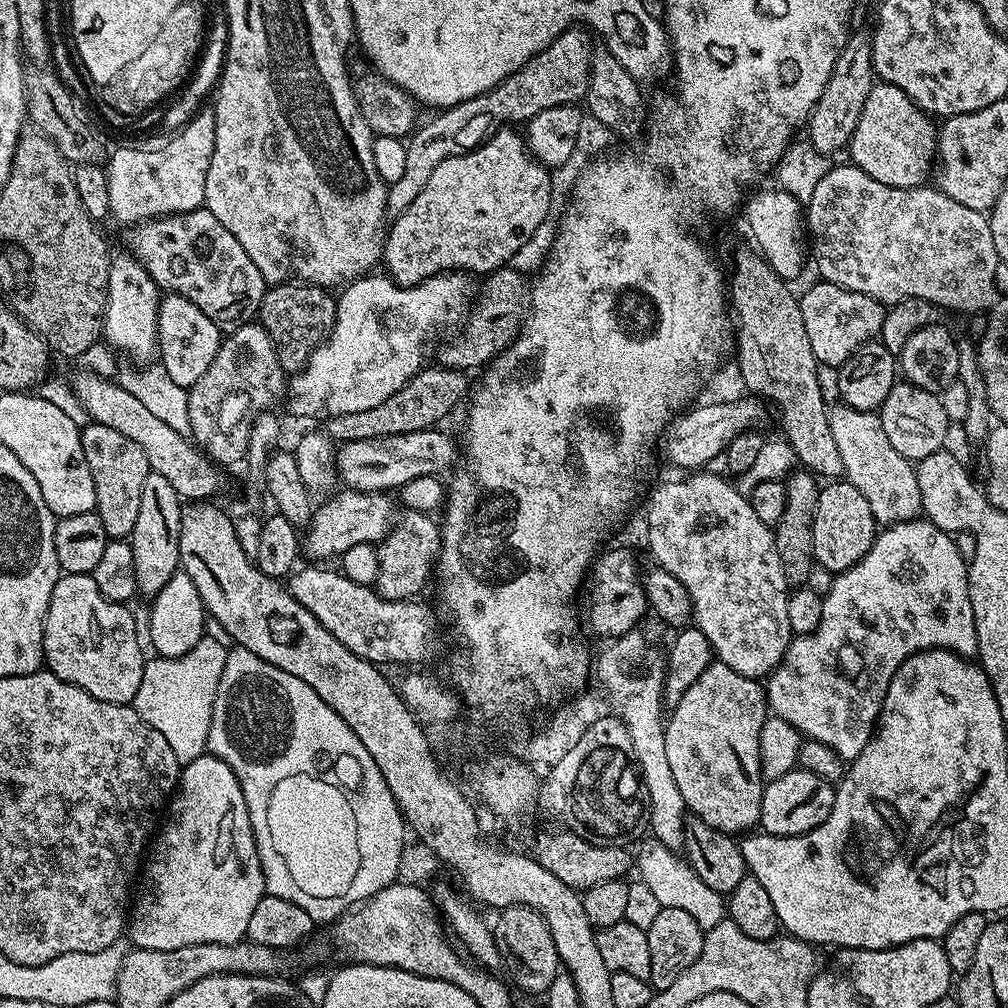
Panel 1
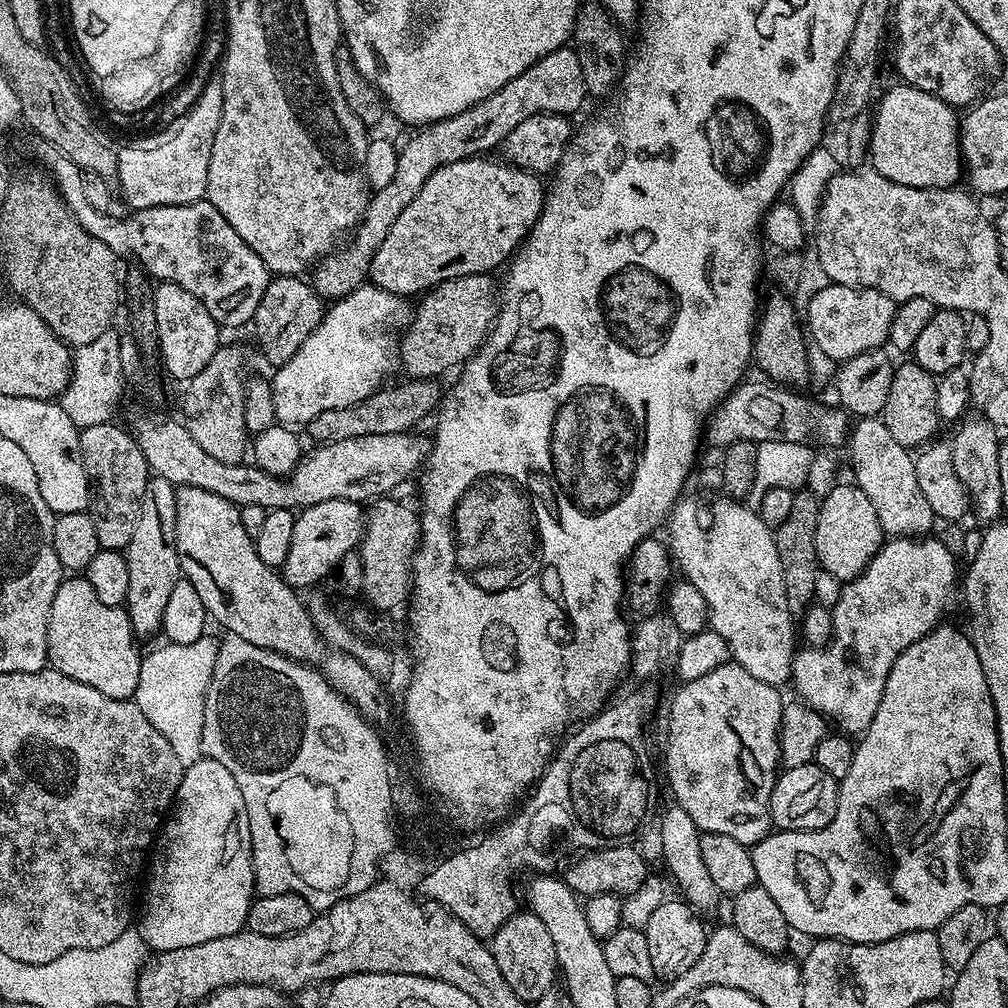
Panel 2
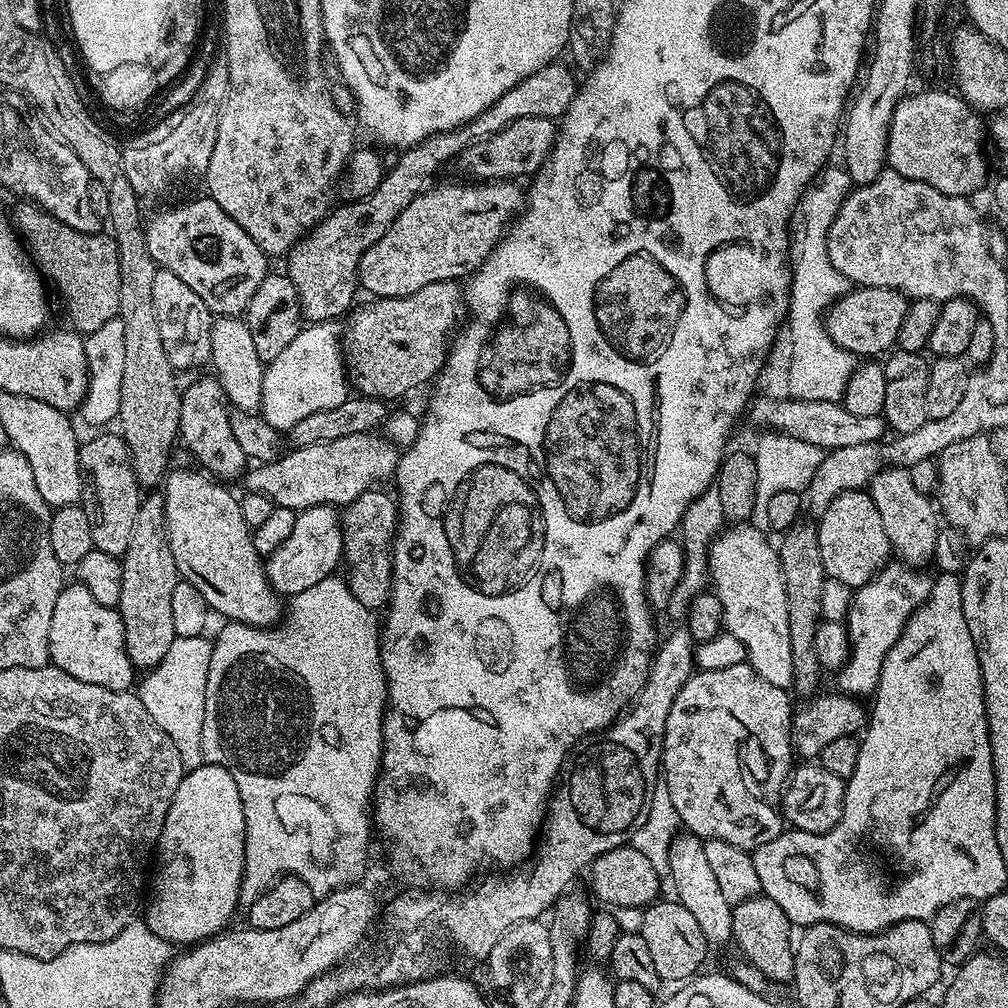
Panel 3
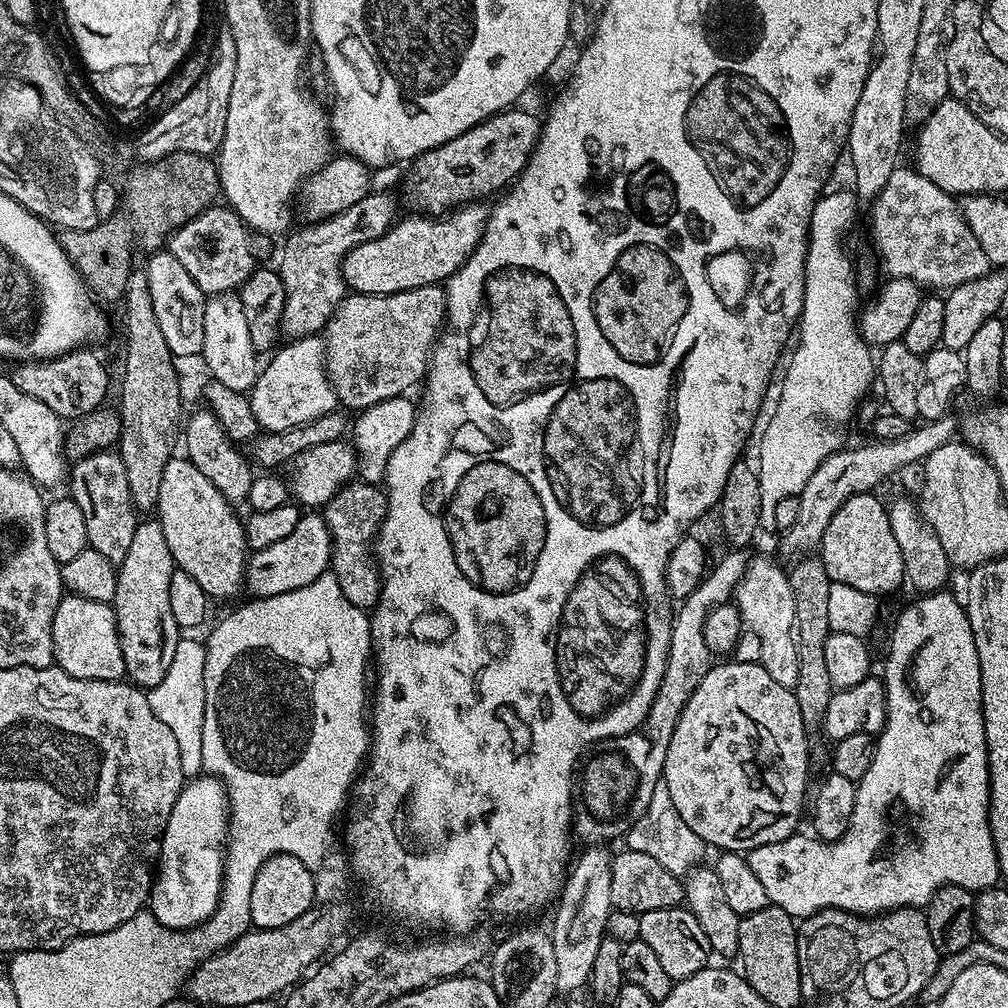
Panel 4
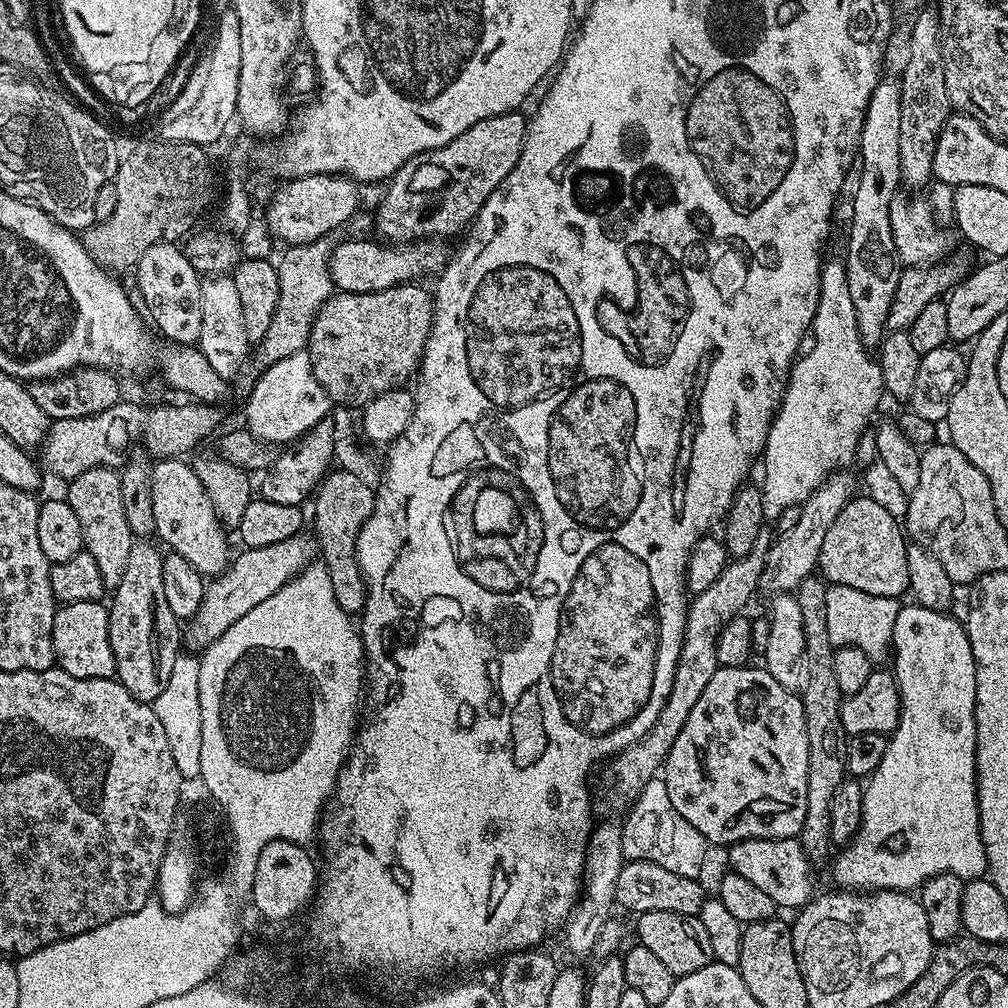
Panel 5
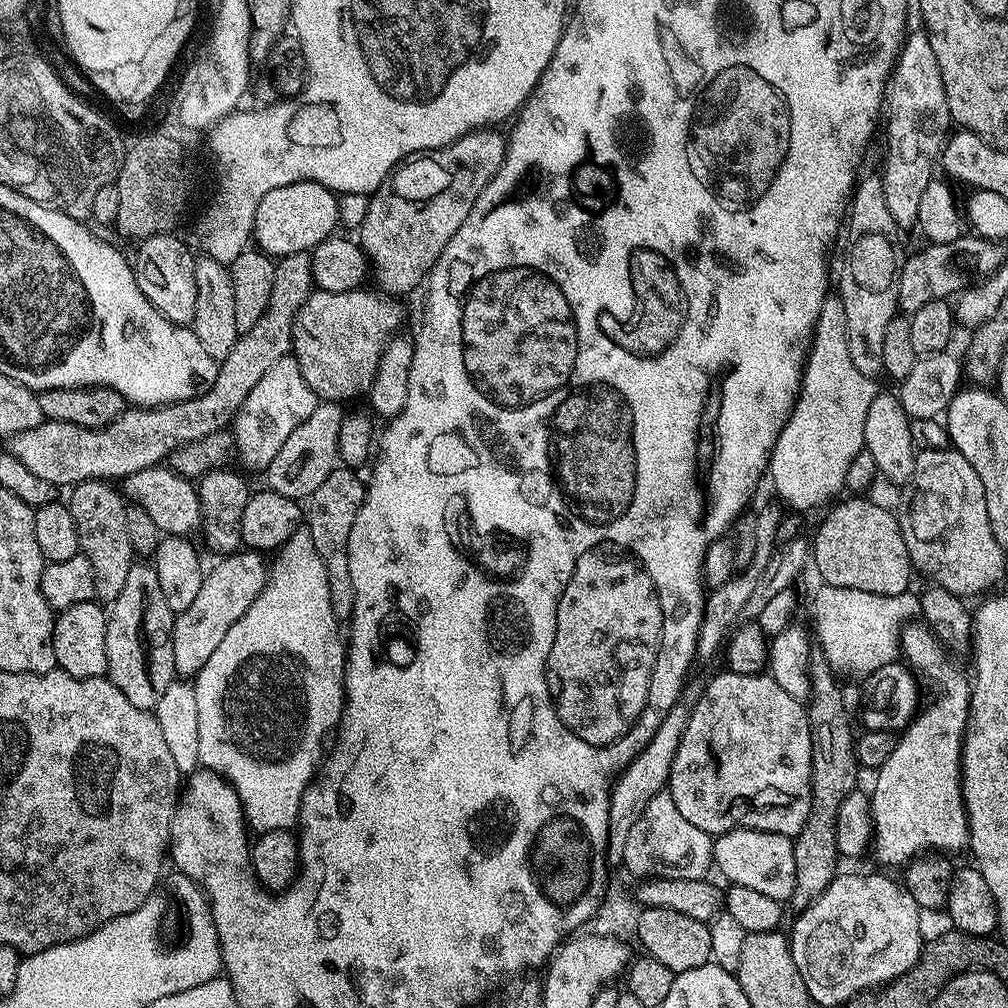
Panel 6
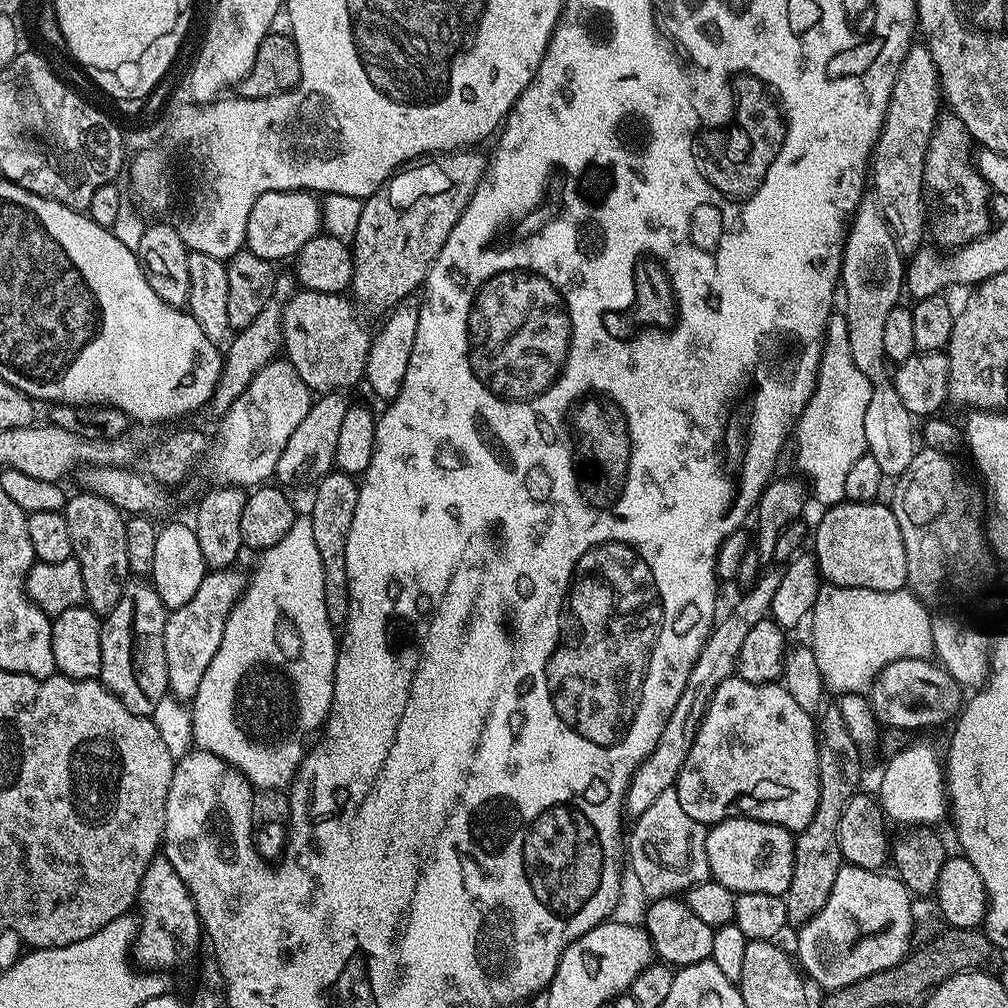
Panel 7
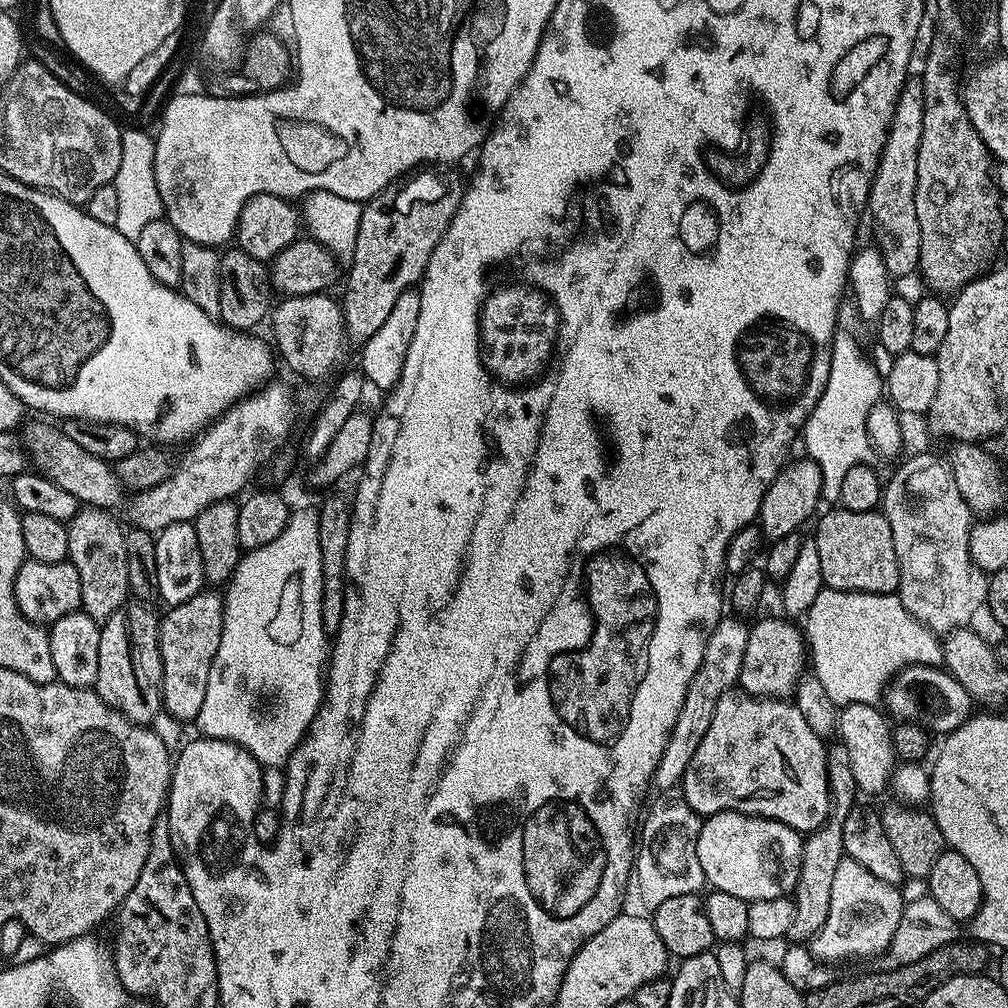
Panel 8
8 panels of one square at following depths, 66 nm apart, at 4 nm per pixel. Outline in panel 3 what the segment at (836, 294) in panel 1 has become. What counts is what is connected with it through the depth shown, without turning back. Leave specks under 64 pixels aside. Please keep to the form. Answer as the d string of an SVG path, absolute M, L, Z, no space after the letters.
M856 286L827 309L824 329L842 350L850 350L857 358L880 358L897 347L898 330L902 330L902 318L908 305L905 295L896 289Z

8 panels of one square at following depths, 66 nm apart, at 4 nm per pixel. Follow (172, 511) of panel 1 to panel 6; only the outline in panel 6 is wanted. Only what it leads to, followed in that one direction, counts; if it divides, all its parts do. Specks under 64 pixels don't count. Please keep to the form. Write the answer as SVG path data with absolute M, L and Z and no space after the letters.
M132 563L122 594L111 601L106 615L107 679L126 694L133 706L154 710L162 694L166 694L166 686L172 684L176 667L172 645L174 614L170 606L166 606L166 598L162 598L162 585L151 563Z

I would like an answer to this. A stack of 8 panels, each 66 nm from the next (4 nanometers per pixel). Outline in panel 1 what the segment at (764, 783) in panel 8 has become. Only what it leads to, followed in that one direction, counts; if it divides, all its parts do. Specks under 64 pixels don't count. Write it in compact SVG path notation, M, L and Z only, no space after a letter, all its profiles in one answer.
M719 662L706 666L701 677L682 694L676 708L671 709L664 726L666 759L670 761L670 770L682 793L685 809L702 818L706 826L729 834L744 834L759 825L766 783L760 769L760 735L769 712L765 685L759 679L738 674Z

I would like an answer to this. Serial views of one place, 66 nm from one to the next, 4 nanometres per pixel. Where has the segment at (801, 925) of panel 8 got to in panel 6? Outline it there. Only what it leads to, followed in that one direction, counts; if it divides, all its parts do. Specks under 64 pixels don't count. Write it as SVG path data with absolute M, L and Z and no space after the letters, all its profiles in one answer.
M814 650L808 656L808 673L812 679L812 685L810 686L810 694L807 698L806 711L808 713L808 725L810 726L810 742L812 743L812 793L810 794L810 814L806 814L806 826L802 826L802 830L793 839L792 845L794 846L794 866L796 867L796 885L792 891L792 898L790 901L791 907L796 907L796 910L803 910L811 906L811 904L816 903L816 900L822 893L826 890L826 886L830 886L830 882L835 876L838 875L838 867L836 868L836 863L842 860L840 851L838 850L838 842L836 841L836 834L838 828L838 806L842 806L843 799L846 798L846 794L857 791L858 784L856 784L856 775L862 772L859 762L856 760L856 737L857 733L852 732L852 720L850 717L850 709L842 704L842 694L840 689L842 687L841 681L836 681L838 679L837 673L830 666L830 662L824 653L819 650Z

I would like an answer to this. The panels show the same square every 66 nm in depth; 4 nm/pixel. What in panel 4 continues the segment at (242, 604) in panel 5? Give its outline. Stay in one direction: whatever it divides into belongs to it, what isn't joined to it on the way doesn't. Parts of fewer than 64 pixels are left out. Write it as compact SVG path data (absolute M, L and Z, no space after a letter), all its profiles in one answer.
M312 510L301 515L298 526L282 542L273 542L271 546L257 548L247 557L244 570L243 587L248 588L256 598L286 594L302 586L310 586L318 577L329 571L332 563L332 539L323 515Z

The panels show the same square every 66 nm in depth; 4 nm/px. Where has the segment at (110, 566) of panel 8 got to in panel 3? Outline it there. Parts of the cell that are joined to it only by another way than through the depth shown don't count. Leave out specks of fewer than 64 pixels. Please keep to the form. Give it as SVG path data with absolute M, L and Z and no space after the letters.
M110 430L101 431L101 436L92 436L88 441L83 441L83 443L80 444L80 453L78 454L78 462L80 463L80 479L82 481L80 486L80 495L82 497L82 507L86 514L86 518L90 518L90 538L92 539L93 548L102 550L106 554L114 554L115 556L123 557L126 546L130 546L130 533L134 530L134 518L138 518L138 506L142 499L142 489L138 482L138 478L134 474L132 459L128 453L128 447L126 446L123 436L117 434L115 431L112 431L113 433L106 431Z

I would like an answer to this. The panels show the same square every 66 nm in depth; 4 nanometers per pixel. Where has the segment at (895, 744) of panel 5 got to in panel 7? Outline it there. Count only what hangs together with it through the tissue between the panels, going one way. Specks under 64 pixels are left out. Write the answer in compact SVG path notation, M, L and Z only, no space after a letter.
M909 743L898 755L891 757L884 768L884 777L880 780L880 792L878 799L884 815L889 821L896 824L908 824L904 826L936 826L940 819L945 819L949 811L948 794L944 787L944 766L942 756L935 752L928 744Z

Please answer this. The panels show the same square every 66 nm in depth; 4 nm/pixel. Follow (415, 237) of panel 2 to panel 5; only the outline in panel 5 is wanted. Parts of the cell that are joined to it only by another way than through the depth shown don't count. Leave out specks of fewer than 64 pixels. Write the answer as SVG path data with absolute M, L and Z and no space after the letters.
M352 238L337 243L332 249L332 257L328 269L332 275L333 285L341 292L354 294L370 294L378 290L394 288L398 284L419 281L419 276L439 273L448 263L450 252L443 248L441 241L436 238L413 240L411 242L377 242Z

